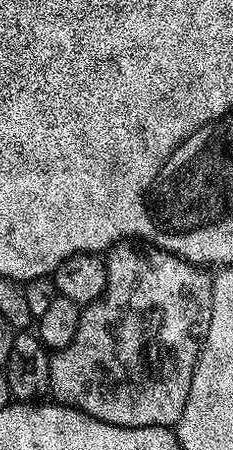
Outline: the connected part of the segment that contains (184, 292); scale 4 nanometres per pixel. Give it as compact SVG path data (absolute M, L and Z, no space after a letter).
M117 246L107 253L108 286L101 299L87 305L80 314L78 334L74 342L66 348L61 348L50 359L50 386L48 391L51 399L57 404L64 404L67 408L77 408L87 416L98 418L107 424L122 426L123 428L141 428L142 426L158 426L172 428L182 418L182 410L186 410L186 398L190 394L190 382L194 378L196 364L200 360L200 348L204 344L206 334L210 330L210 314L212 313L212 281L203 267L189 263L169 252L153 251L152 260L144 252L132 248L136 246Z

